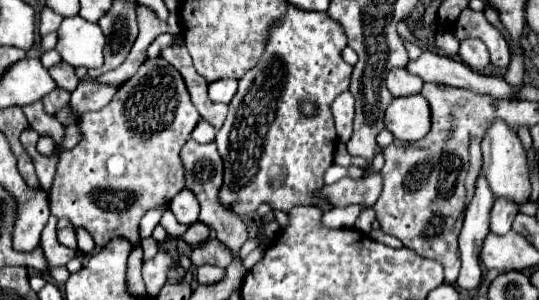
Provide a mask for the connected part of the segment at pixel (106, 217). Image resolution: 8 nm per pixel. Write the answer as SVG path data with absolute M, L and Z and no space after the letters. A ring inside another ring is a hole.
M163 57L147 59L139 71L123 83L113 101L101 111L85 113L79 117L83 139L69 151L59 153L57 173L51 187L51 215L67 217L71 225L83 227L91 233L97 249L115 236L137 241L139 219L153 207L169 207L171 199L183 191L183 167L179 161L179 151L183 143L191 137L201 115L189 99L183 77L175 67L171 67Z

